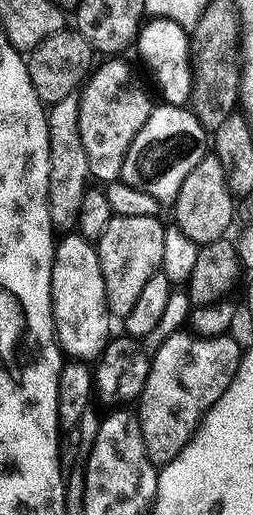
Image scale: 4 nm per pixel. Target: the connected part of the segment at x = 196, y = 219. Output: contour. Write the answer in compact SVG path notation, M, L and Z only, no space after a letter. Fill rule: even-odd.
M206 153L203 161L199 161L191 173L187 173L187 181L183 181L172 207L173 215L177 218L174 219L176 227L198 245L214 243L230 234L228 231L233 219L235 223L235 196L229 189L229 178L225 176L219 156Z

